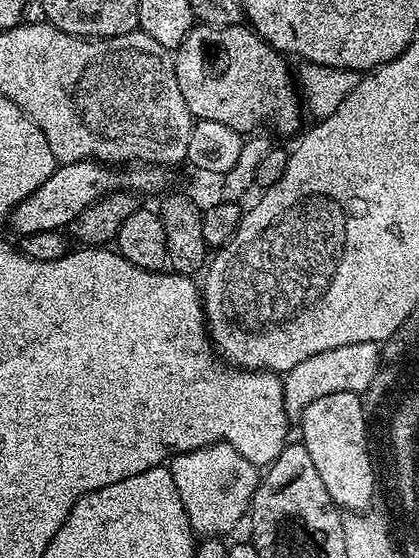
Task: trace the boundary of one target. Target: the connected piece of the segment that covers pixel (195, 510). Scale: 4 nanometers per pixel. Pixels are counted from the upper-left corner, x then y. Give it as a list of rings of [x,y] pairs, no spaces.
[[[227,442],[175,454],[169,459],[168,469],[190,528],[198,536],[226,536],[229,530],[236,529],[238,521],[247,517],[260,481],[259,467],[240,456]]]

